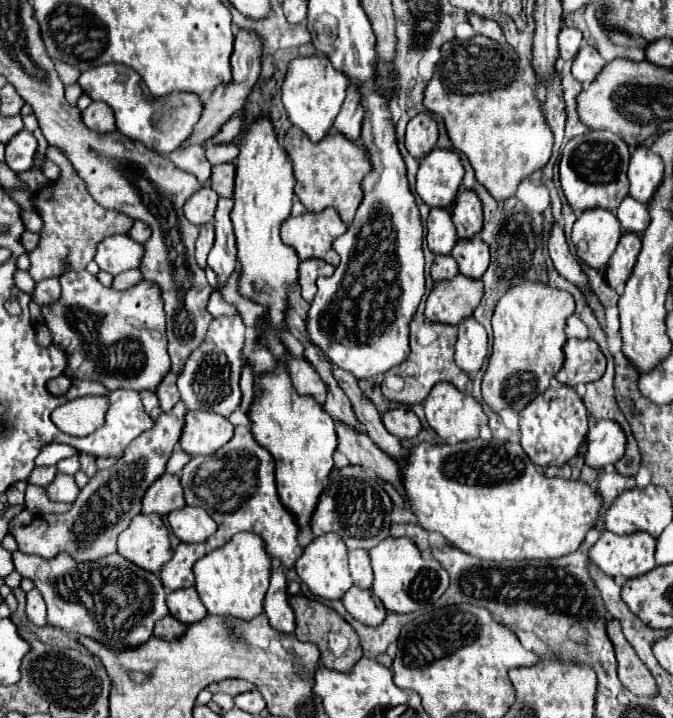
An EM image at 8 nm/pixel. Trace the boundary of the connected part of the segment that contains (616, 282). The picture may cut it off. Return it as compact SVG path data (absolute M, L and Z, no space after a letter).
M632 232L622 234L618 248L612 254L608 268L606 268L606 282L612 288L618 288L620 284L624 284L630 278L636 258L640 254L640 248L642 248L642 240L638 234L632 234Z

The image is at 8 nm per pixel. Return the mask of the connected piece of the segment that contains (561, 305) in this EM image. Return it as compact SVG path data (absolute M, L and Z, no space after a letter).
M522 282L500 298L492 316L492 356L482 380L482 398L494 412L504 408L520 412L550 386L550 380L564 362L564 326L572 312L574 298L568 292L540 282Z

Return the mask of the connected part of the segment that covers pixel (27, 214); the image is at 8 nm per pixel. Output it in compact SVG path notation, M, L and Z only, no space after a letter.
M21 210L21 216L23 223L25 225L25 228L27 230L30 230L32 232L39 233L42 229L42 219L40 218L40 215L37 212L30 212L30 211L24 211Z

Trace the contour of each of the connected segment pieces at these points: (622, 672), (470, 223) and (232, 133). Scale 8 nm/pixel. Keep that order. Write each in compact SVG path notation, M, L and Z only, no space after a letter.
M608 618L608 638L616 650L616 660L618 660L618 678L620 682L634 694L642 696L652 696L656 694L656 682L650 674L650 670L644 666L644 662L638 658L638 654L632 650L628 640L624 638L620 630L620 622Z
M472 190L458 192L452 220L460 238L472 238L482 230L482 204Z
M244 112L228 120L213 137L216 143L229 143L242 131Z

